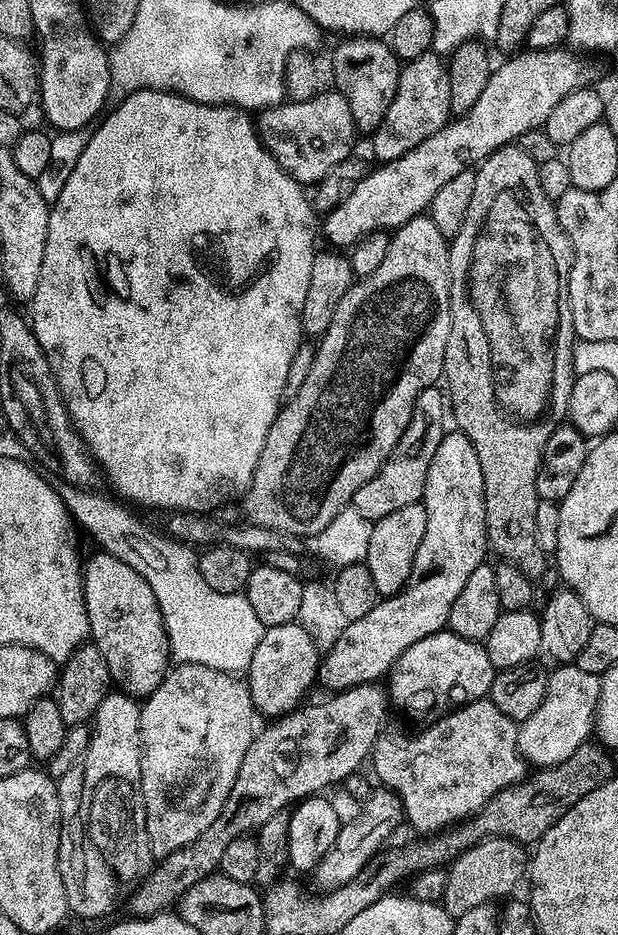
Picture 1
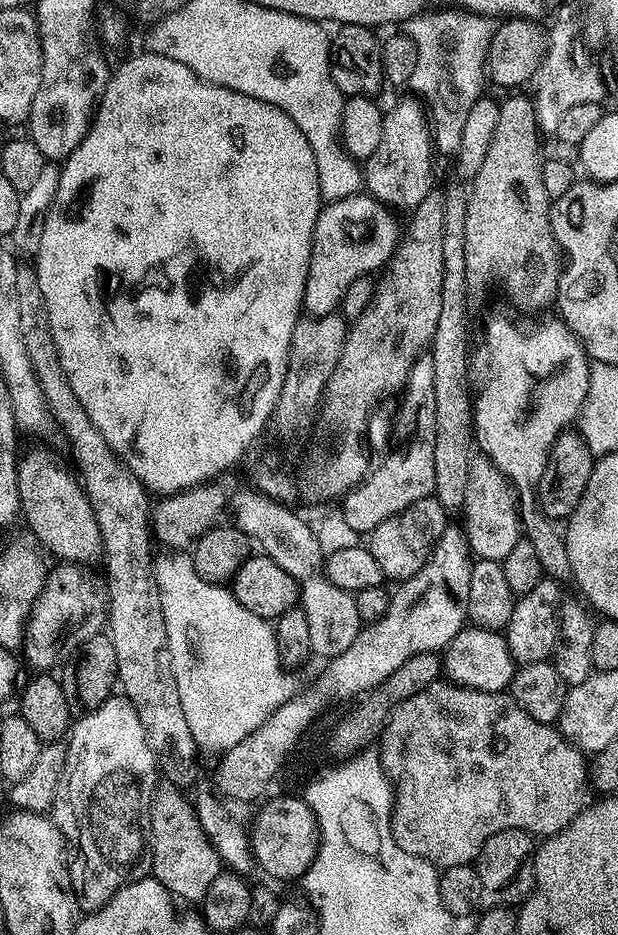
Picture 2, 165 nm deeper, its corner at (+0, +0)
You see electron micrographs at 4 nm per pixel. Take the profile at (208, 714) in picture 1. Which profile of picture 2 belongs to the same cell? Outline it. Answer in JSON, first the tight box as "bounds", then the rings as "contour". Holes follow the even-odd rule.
{"bounds":[151,788,221,901],"contour":[[[176,788],[157,791],[152,801],[151,875],[173,897],[207,901],[211,883],[221,874],[220,855],[206,838],[196,817],[196,809]]]}

